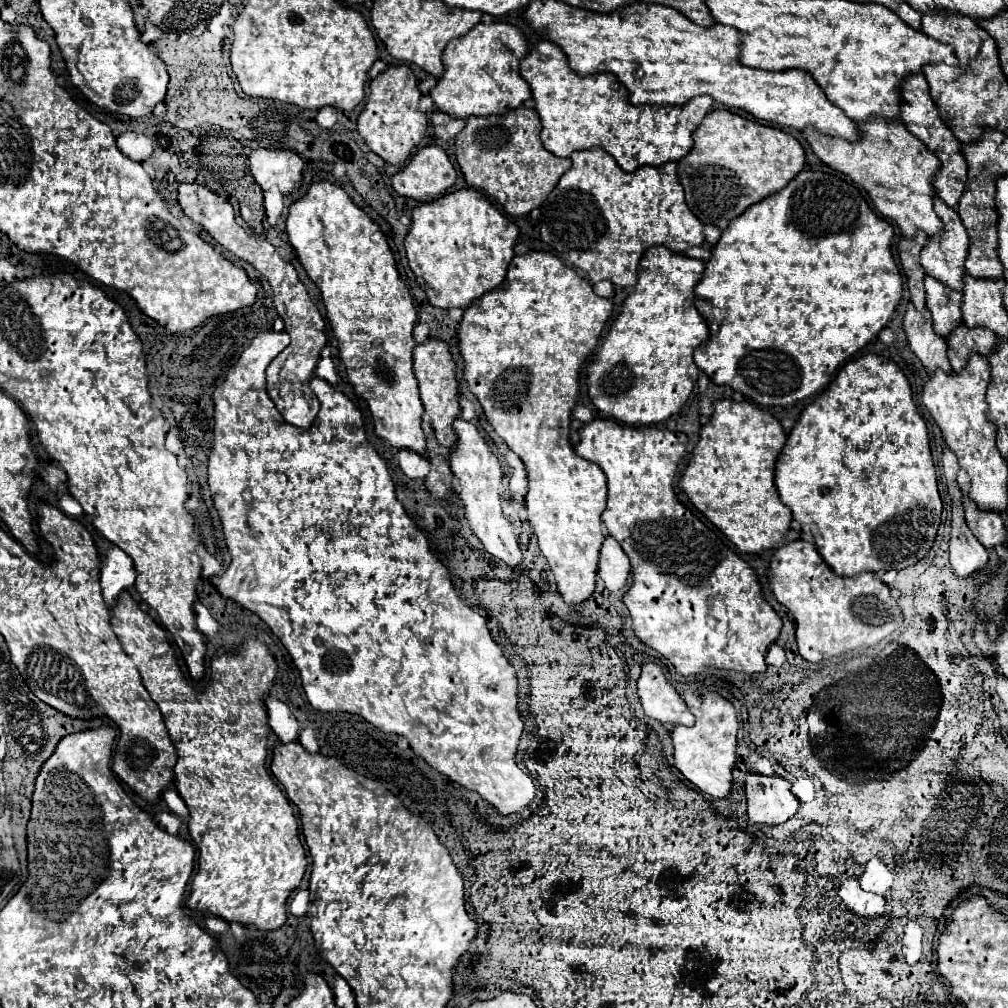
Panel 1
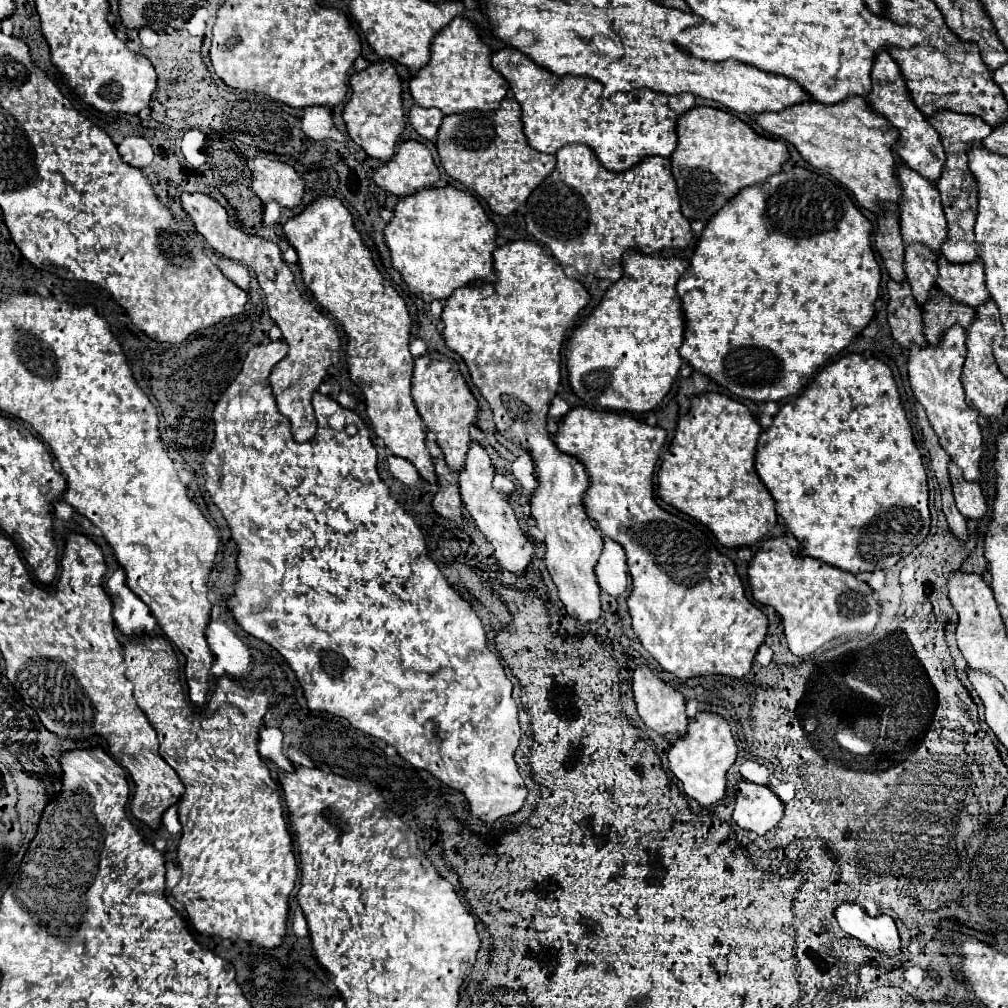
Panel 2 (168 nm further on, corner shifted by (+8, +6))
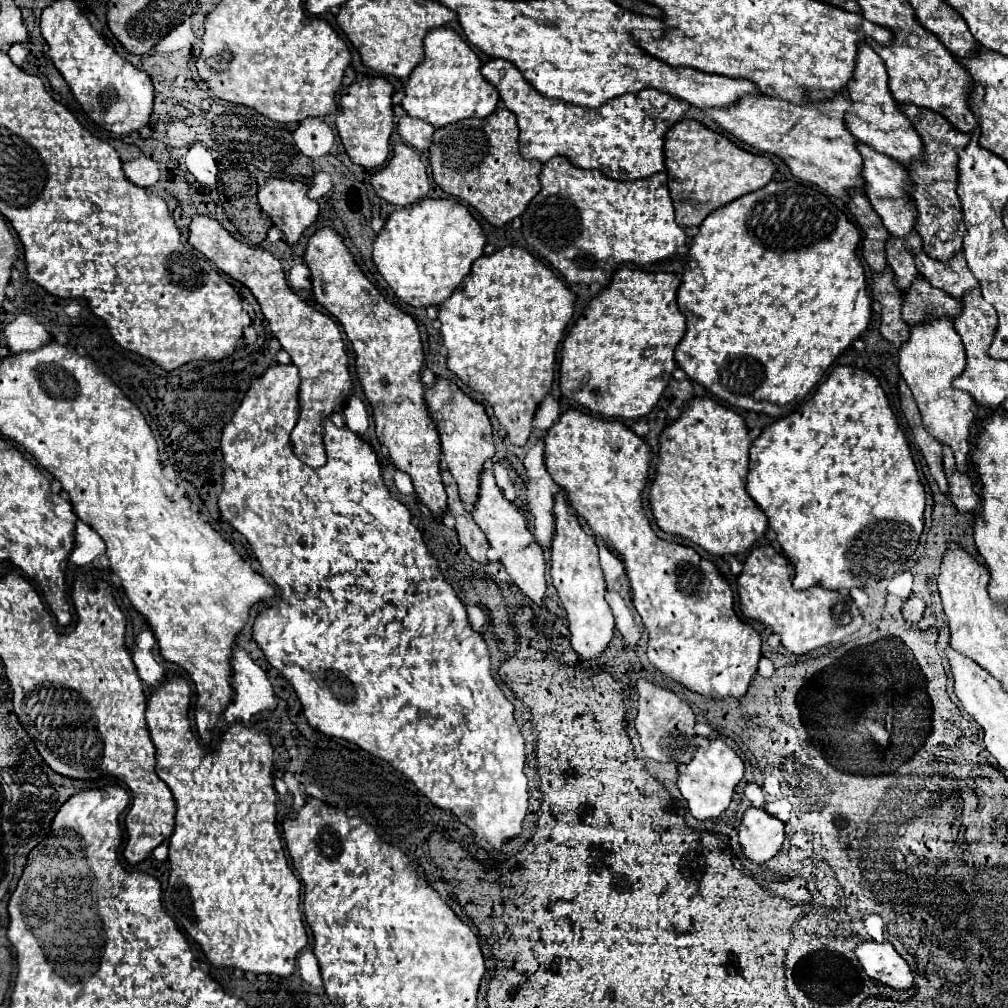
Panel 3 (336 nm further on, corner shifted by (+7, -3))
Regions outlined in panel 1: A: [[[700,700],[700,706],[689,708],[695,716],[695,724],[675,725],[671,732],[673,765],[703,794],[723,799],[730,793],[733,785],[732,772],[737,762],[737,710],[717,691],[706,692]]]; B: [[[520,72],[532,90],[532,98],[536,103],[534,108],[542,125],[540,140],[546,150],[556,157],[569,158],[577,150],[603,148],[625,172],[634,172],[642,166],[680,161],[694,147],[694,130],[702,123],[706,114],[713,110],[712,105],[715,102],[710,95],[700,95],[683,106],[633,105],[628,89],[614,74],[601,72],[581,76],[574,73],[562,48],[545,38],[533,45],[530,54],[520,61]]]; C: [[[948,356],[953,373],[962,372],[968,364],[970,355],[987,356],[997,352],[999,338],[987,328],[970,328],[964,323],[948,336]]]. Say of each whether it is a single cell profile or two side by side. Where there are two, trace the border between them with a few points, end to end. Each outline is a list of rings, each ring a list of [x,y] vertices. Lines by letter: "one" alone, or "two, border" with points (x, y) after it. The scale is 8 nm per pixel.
A: one
B: one
C: one

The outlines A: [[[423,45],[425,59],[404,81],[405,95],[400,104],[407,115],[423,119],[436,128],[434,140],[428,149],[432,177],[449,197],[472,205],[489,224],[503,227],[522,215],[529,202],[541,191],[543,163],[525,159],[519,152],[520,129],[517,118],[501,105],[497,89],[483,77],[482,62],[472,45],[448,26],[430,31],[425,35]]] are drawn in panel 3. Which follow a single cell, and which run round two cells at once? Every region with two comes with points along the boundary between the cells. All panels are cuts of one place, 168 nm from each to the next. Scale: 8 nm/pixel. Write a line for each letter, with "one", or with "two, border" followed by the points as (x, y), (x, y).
A: two, border (500, 105), (488, 116), (463, 118), (436, 129)

